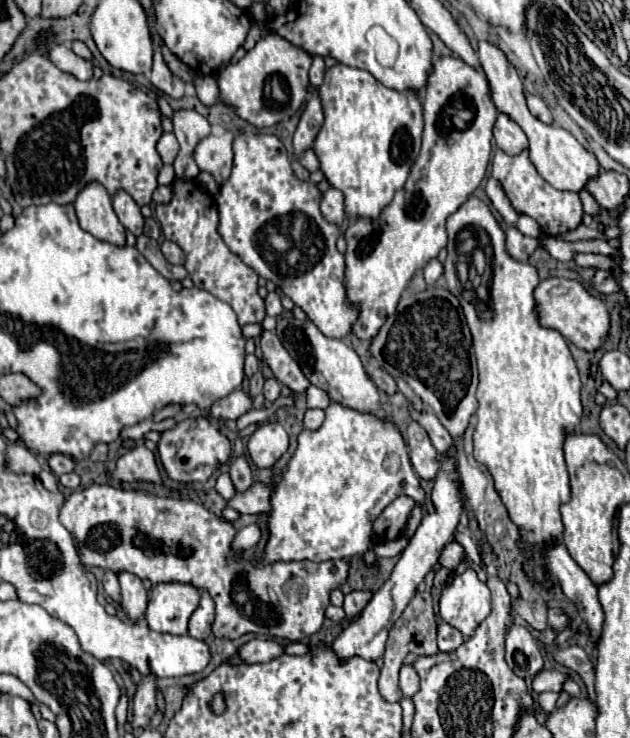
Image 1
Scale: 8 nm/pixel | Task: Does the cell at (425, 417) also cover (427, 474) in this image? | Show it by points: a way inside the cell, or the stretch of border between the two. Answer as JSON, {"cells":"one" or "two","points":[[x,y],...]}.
{"cells":"two","points":[[413,421],[419,422],[426,429],[432,441],[432,446],[438,452],[438,459],[441,461]]}

